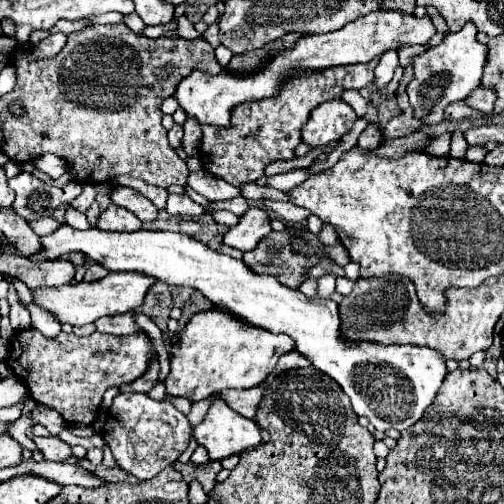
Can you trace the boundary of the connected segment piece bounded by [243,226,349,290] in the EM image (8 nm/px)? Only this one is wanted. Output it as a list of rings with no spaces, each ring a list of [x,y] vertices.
[[[291,226],[291,242],[293,242],[295,238],[305,240],[305,250],[303,250],[303,252],[295,252],[293,246],[289,248],[289,234],[285,234],[285,232],[283,232],[283,234],[269,232],[269,234],[265,236],[265,240],[261,240],[261,242],[257,244],[255,250],[243,254],[243,262],[249,264],[249,268],[251,268],[255,274],[271,274],[271,276],[275,276],[281,284],[285,284],[287,288],[295,288],[295,290],[307,280],[307,276],[309,276],[307,270],[313,268],[323,256],[327,256],[327,258],[329,258],[333,264],[337,264],[337,266],[345,266],[345,264],[349,262],[349,254],[345,252],[345,248],[343,248],[341,244],[337,244],[337,246],[327,246],[327,244],[323,244],[315,234],[311,234],[311,232],[307,232],[307,230],[297,232],[297,230]]]

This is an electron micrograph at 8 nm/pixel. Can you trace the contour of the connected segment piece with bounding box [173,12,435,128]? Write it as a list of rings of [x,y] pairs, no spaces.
[[[369,12],[349,24],[345,24],[341,30],[333,30],[327,34],[315,34],[315,36],[303,36],[295,48],[285,50],[281,56],[275,56],[265,70],[257,72],[255,76],[233,76],[231,72],[221,72],[217,76],[203,74],[203,72],[191,72],[187,78],[181,80],[177,86],[173,98],[179,102],[187,118],[195,118],[199,124],[211,124],[219,128],[227,128],[231,120],[231,110],[237,104],[263,100],[269,96],[275,96],[281,88],[281,82],[287,80],[295,72],[317,72],[331,66],[345,66],[345,64],[357,64],[357,62],[369,62],[377,56],[381,56],[387,50],[395,50],[401,44],[427,44],[429,38],[435,34],[435,26],[431,24],[431,18],[417,18],[413,14],[399,14],[399,12]]]

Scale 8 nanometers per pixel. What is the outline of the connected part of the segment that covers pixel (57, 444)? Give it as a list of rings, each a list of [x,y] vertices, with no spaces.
[[[33,436],[33,442],[35,442],[37,450],[43,454],[45,460],[63,462],[63,460],[67,460],[71,456],[71,446],[65,444],[63,440],[59,440],[57,436],[49,436],[49,438]]]

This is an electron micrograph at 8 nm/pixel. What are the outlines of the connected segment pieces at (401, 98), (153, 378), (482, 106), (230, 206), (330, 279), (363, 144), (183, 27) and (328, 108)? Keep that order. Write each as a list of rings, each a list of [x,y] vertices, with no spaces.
[[[403,88],[397,94],[397,106],[401,108],[401,114],[387,124],[387,128],[383,130],[385,138],[409,136],[411,132],[421,128],[421,120],[413,120],[413,110],[409,108],[409,100],[407,100],[407,94],[403,92]]]
[[[153,358],[149,368],[147,368],[147,372],[139,380],[129,382],[129,384],[121,386],[119,390],[121,392],[149,392],[157,384],[157,380],[159,380],[159,360]]]
[[[477,86],[467,98],[465,98],[465,104],[469,108],[475,108],[483,114],[489,114],[493,110],[493,104],[495,104],[495,92],[493,88],[485,88],[485,86]]]
[[[237,196],[237,198],[231,198],[231,200],[219,200],[219,202],[215,202],[215,204],[211,204],[211,208],[221,208],[221,210],[231,210],[231,212],[235,212],[237,216],[243,216],[245,212],[247,212],[247,202],[245,202],[245,198],[241,198],[241,196]]]
[[[327,274],[327,276],[321,276],[317,282],[319,282],[319,296],[321,298],[329,298],[335,292],[335,276]]]
[[[367,126],[361,136],[357,138],[357,146],[363,148],[363,150],[375,150],[383,140],[383,134],[377,126]]]
[[[181,16],[178,19],[178,28],[176,30],[180,38],[194,40],[201,36],[194,28],[194,25],[187,19],[186,16]]]
[[[343,100],[325,102],[311,112],[307,124],[301,128],[301,140],[311,148],[327,146],[347,134],[355,120],[355,112]]]

